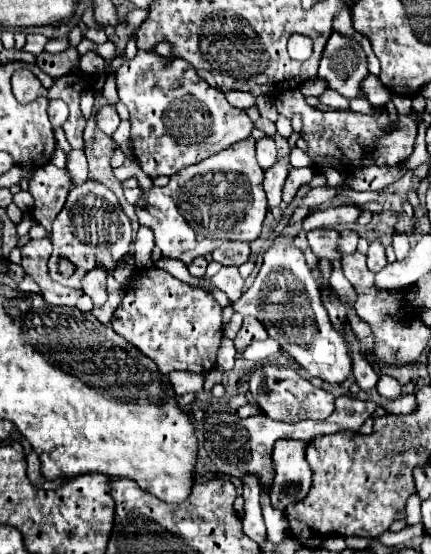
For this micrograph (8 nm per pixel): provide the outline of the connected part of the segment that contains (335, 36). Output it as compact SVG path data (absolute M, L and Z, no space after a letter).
M332 32L320 60L318 78L324 80L330 90L352 100L364 96L360 86L368 74L368 58L362 46L340 32Z

